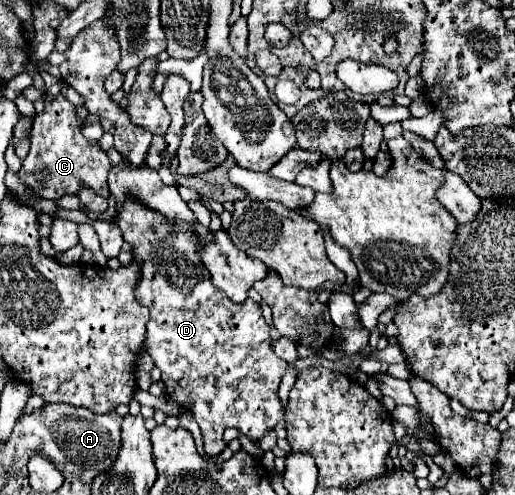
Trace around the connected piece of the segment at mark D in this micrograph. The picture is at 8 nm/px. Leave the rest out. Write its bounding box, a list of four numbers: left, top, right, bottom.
[117,201,287,455]

